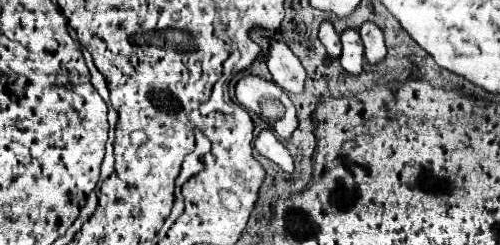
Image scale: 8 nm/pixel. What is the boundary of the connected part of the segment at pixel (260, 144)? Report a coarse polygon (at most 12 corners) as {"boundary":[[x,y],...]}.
{"boundary":[[263,130],[255,148],[293,174],[293,158],[271,130]]}

